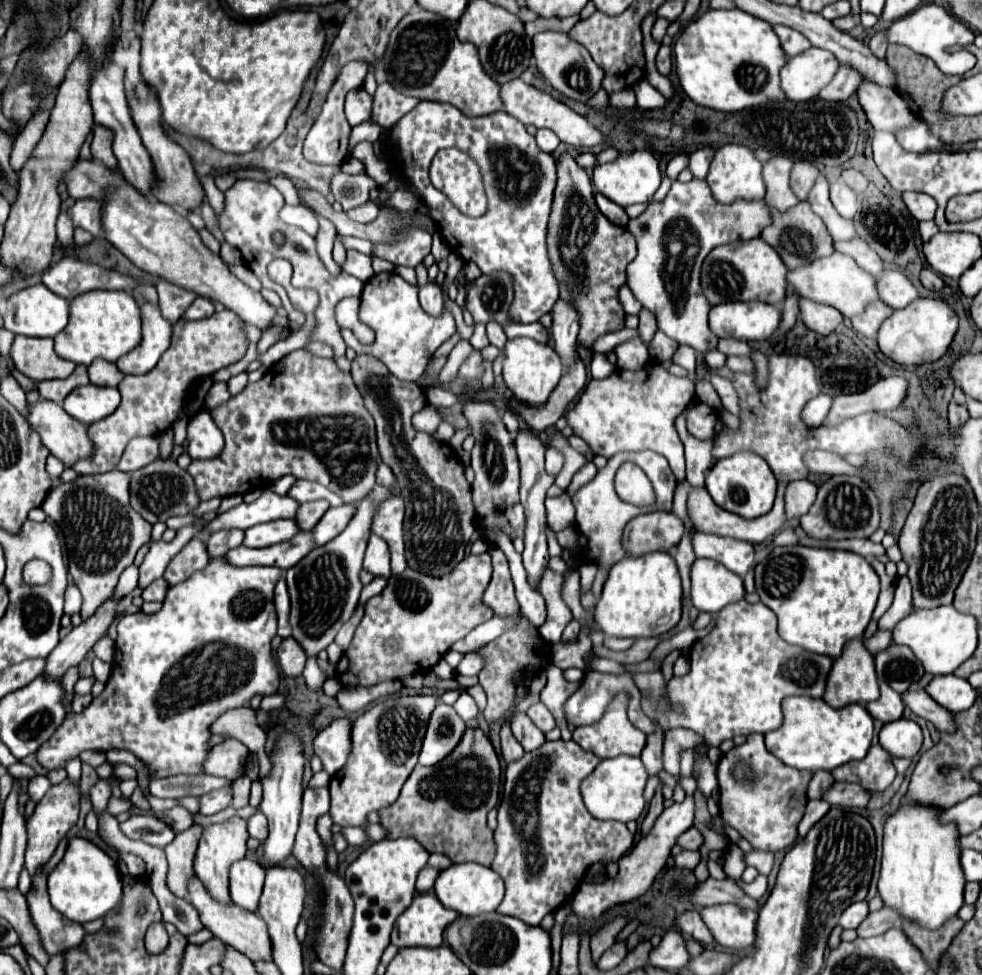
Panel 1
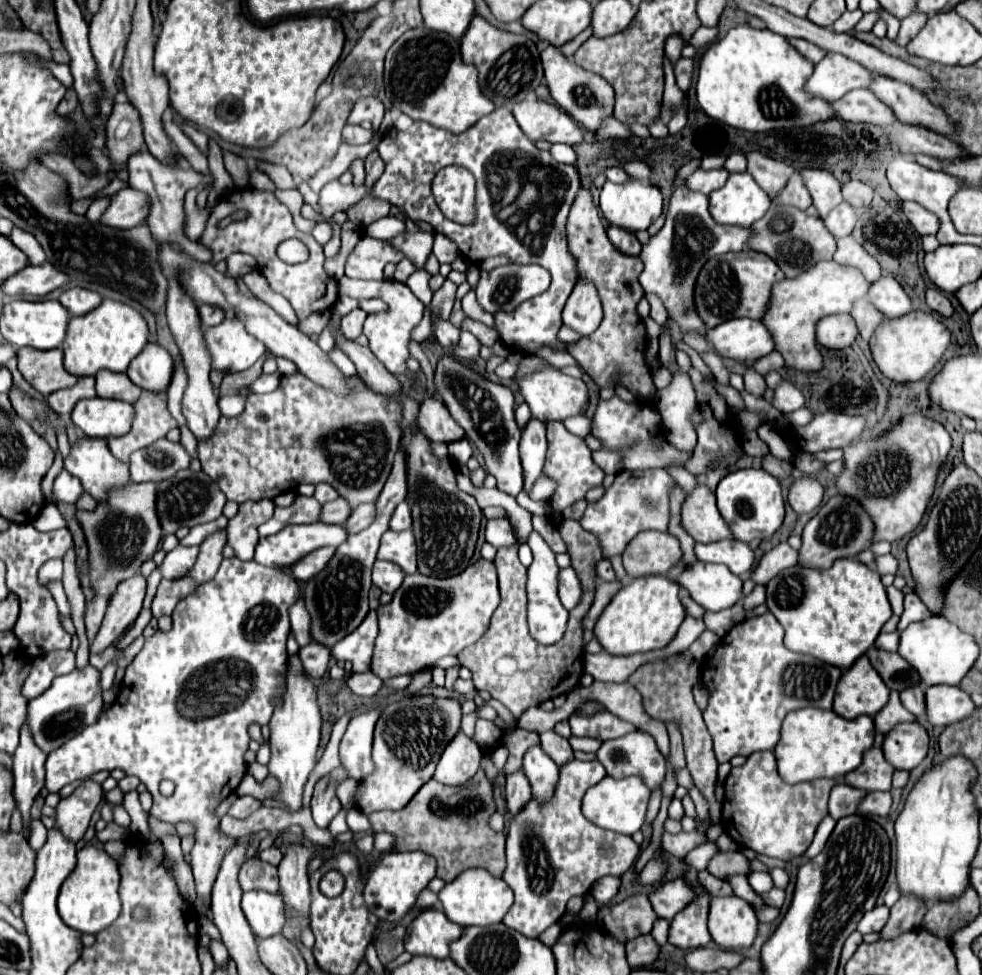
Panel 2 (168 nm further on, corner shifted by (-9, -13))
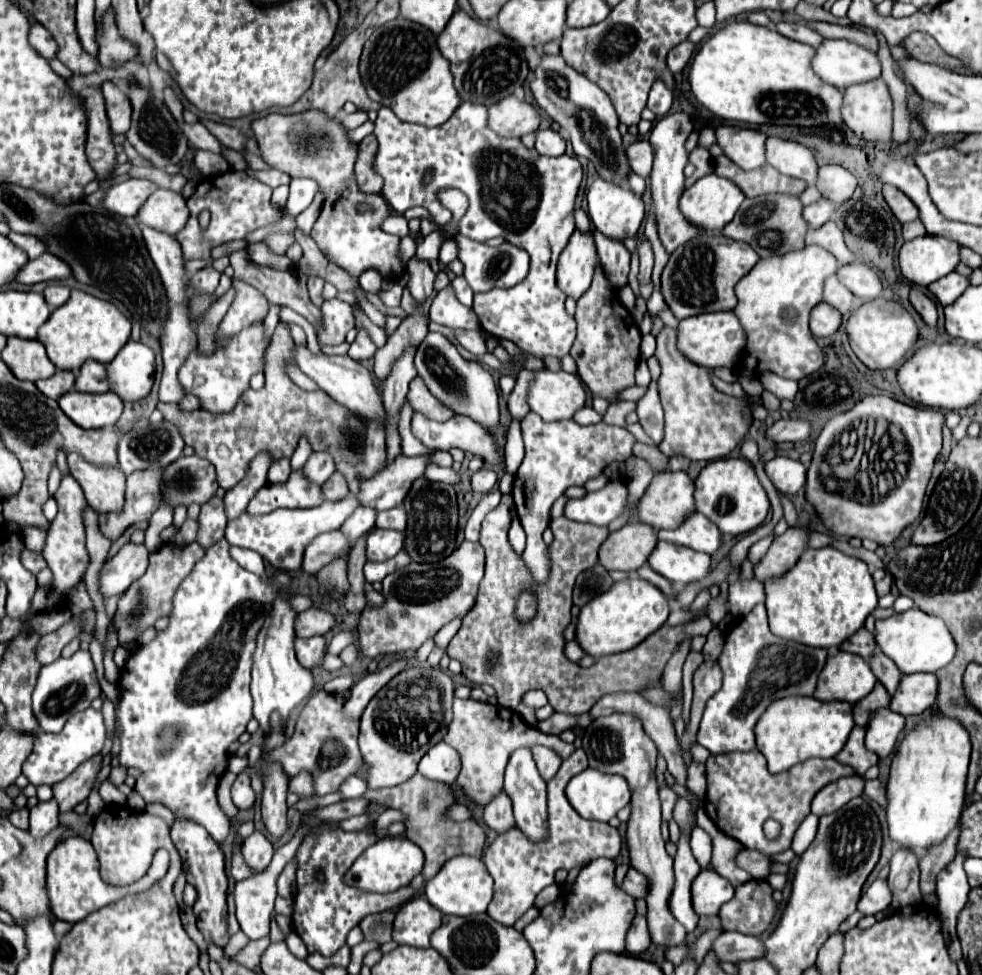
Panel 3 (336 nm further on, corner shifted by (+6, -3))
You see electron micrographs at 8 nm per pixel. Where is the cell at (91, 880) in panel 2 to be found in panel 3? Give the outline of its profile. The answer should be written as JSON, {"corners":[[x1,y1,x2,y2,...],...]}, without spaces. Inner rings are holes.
{"corners":[[68,837,60,841,56,849,52,849,52,853,48,855,48,877,46,879,48,879,48,895,50,895,52,911,56,919,68,921,68,923,82,921,84,917,88,917,88,913,124,897,126,893,134,893,134,885,130,891,126,887,104,883,98,873,96,851,92,843,86,841,84,837]]}

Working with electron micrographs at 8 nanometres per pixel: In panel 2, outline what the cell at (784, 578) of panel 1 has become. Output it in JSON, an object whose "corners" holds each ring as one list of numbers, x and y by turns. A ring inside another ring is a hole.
{"corners":[[837,559,829,569,811,569,803,565,783,569,767,583,767,607,785,629,787,649,811,657,815,655,815,659,833,663,843,671,873,647,881,627,893,615,879,573,857,559]]}

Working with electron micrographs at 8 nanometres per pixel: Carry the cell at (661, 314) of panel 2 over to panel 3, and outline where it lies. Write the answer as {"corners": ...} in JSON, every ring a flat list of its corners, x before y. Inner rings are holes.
{"corners":[[644,237,640,247,638,247,638,255,640,255,640,275,638,275,638,281,640,283,646,283,650,281,650,275,652,275,652,267,654,267,654,253,652,253,652,245,650,241]]}

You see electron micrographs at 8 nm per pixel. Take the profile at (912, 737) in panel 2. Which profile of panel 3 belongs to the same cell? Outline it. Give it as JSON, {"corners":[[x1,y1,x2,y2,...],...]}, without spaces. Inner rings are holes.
{"corners":[[878,709,866,725,866,747,880,759,894,751,898,733,904,727,904,717,890,713,890,709]]}

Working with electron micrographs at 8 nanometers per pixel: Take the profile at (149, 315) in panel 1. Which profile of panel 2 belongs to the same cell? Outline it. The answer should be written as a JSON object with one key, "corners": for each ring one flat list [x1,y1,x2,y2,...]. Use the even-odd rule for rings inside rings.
{"corners":[[147,343,147,347,131,361,127,375,141,389,165,391,173,375,173,359,159,343]]}

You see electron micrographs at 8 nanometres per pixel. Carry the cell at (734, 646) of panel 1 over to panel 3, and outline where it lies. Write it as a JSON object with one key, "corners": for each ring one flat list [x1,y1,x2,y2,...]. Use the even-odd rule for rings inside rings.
{"corners":[[758,603,726,635,726,645,718,659,724,671,724,685,714,697,708,699,696,741,712,755,756,749,754,725,758,717,774,699,788,695,812,695,826,657,826,649,776,637,768,629,764,603]]}

